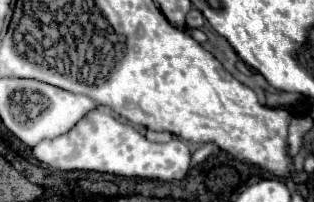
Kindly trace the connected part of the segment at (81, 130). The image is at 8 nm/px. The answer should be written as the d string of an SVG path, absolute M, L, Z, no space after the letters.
M105 107L83 117L69 133L55 139L41 141L33 147L33 155L59 171L101 171L123 177L139 177L162 181L182 180L189 169L189 147L185 141L173 137L169 143L151 143L131 125L125 125L111 117Z

